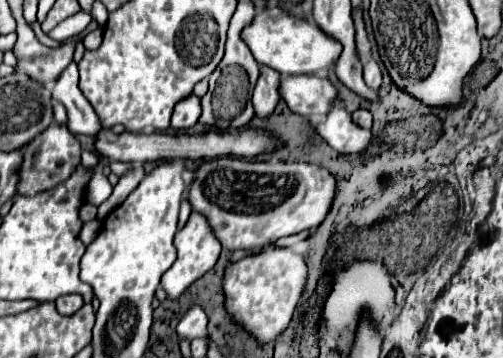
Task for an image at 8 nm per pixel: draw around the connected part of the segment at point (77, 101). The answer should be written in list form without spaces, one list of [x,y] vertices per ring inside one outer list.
[[[72,61],[58,77],[54,85],[54,99],[58,99],[68,111],[68,129],[72,133],[96,135],[102,127],[98,127],[98,117],[88,103],[88,99],[78,89],[78,67]]]

